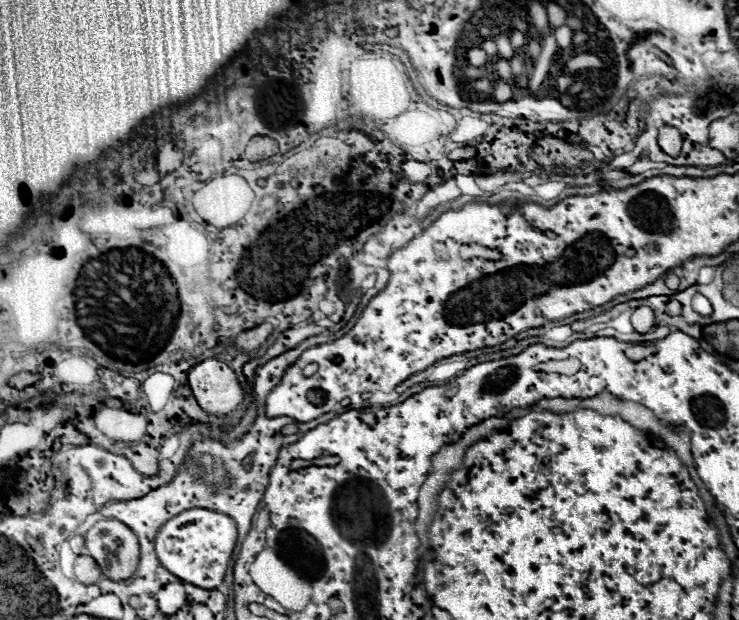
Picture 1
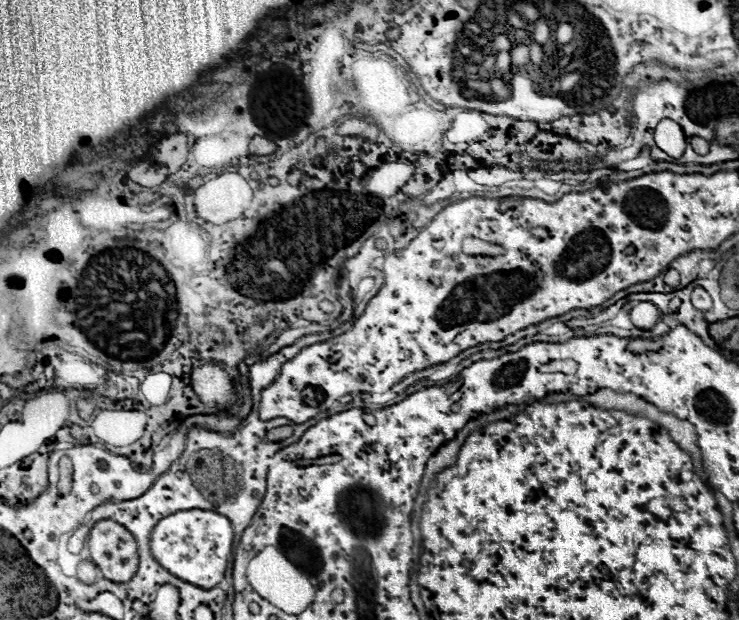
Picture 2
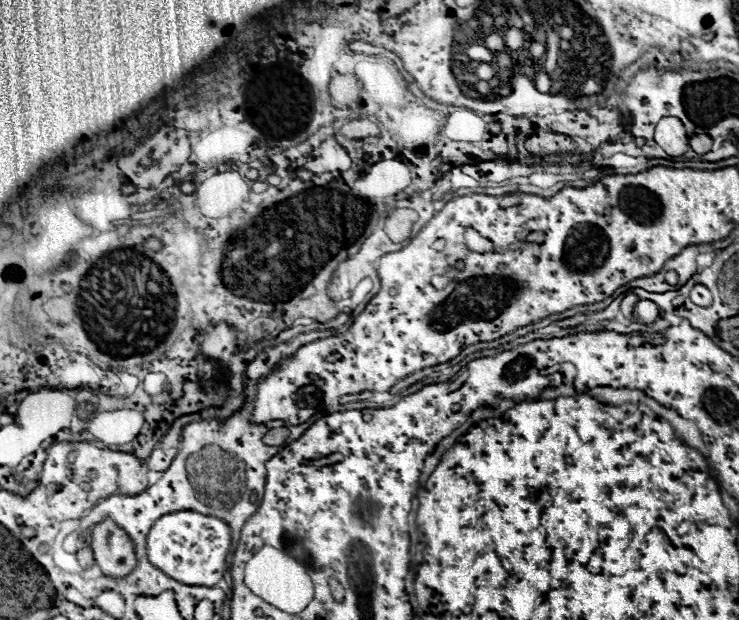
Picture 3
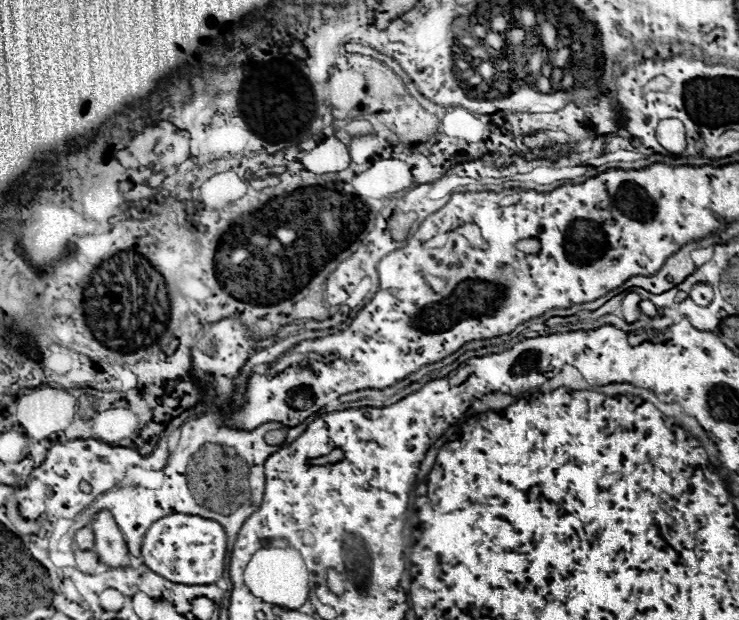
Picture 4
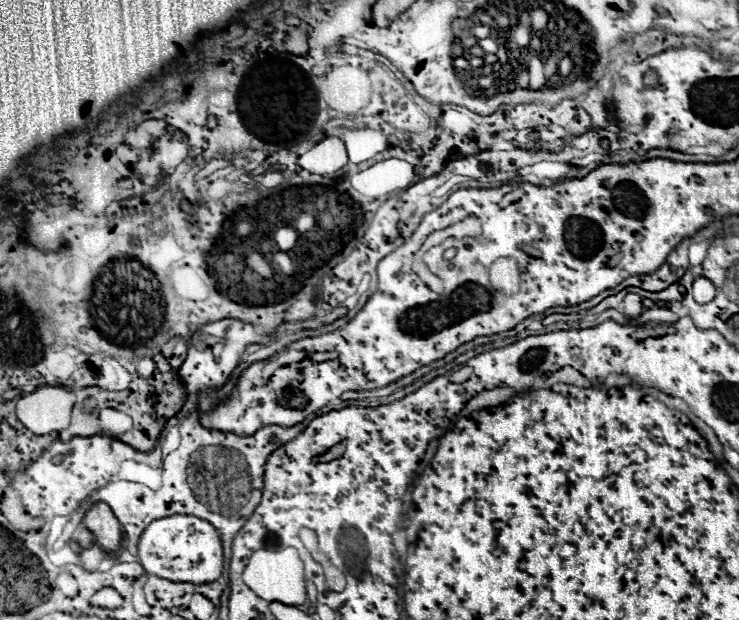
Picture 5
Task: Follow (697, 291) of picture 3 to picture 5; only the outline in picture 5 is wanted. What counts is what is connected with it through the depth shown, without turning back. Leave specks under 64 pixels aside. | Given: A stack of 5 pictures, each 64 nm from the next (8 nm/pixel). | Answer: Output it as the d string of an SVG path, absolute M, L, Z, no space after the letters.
M700 276L700 278L696 278L694 284L692 284L692 294L694 294L694 300L696 300L696 302L706 304L706 302L710 302L710 300L716 296L716 286L714 286L708 278Z

